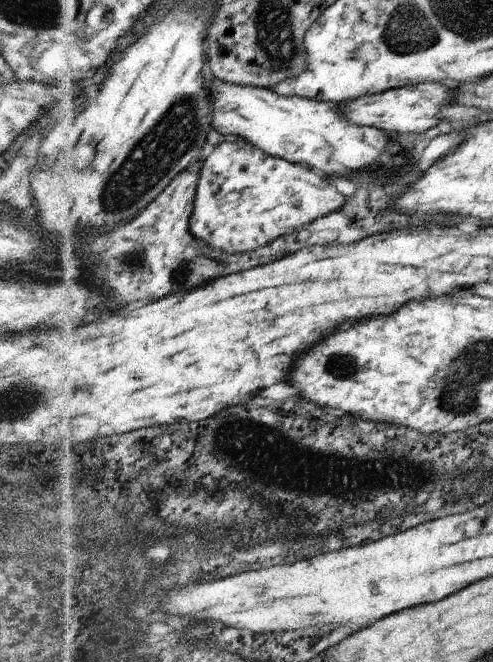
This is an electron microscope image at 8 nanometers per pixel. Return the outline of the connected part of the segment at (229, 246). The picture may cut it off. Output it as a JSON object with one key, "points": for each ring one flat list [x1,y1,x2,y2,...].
{"points":[[242,138,238,142,216,140,216,150,205,160,197,204,191,220,194,236,207,248,214,247,231,255,247,253,272,244,275,240,301,231,316,218,342,209,346,197,328,182,324,174,307,169,282,157,272,156,258,145]]}

